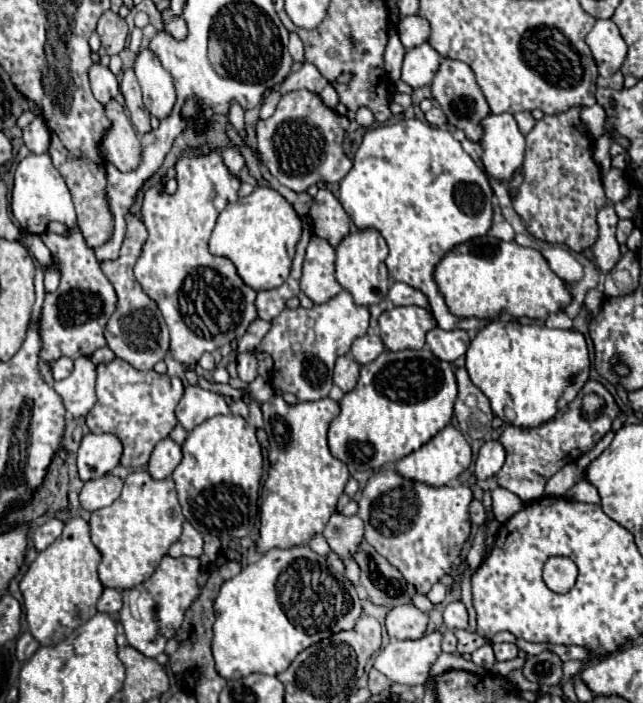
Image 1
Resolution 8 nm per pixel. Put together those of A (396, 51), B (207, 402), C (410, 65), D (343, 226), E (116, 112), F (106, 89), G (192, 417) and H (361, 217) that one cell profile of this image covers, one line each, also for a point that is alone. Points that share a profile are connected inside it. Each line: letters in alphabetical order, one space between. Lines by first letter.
A
B G
C
D
E
F
H

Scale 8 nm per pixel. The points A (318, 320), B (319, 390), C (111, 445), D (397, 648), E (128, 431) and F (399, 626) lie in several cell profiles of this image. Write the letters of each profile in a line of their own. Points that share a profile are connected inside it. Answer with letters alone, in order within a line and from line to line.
A B
C
D
E
F

